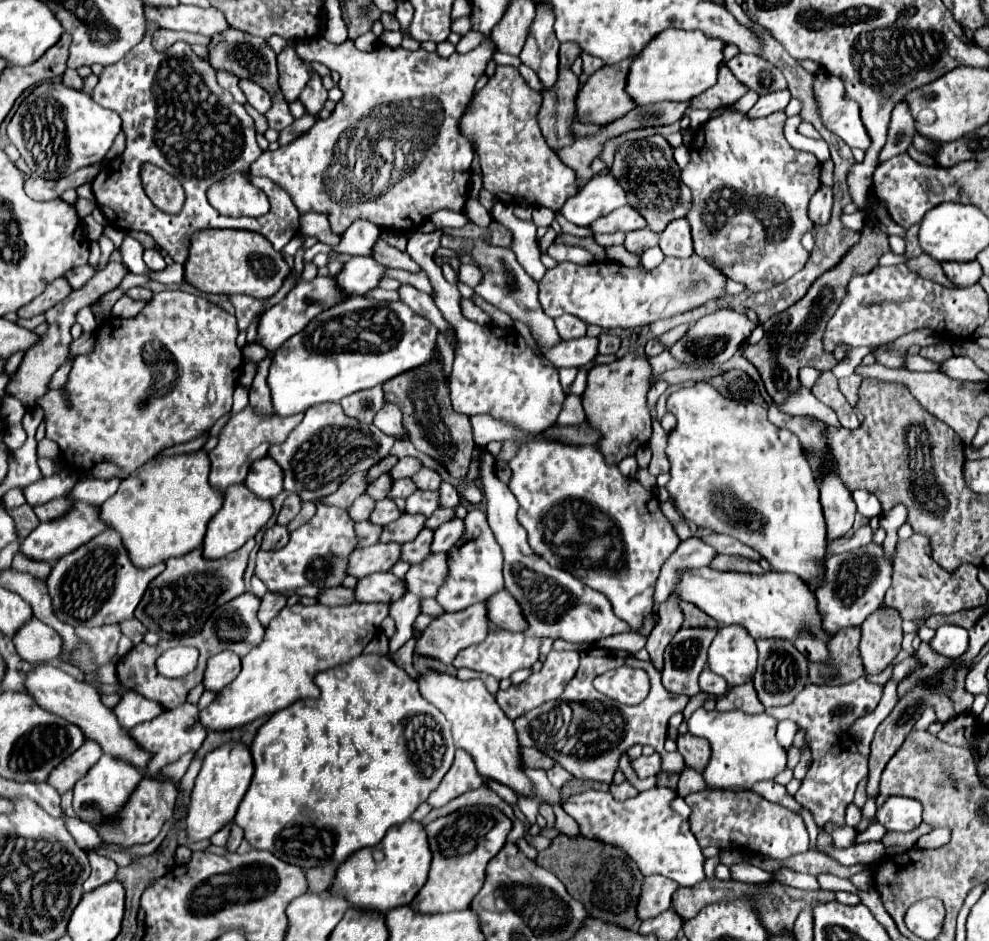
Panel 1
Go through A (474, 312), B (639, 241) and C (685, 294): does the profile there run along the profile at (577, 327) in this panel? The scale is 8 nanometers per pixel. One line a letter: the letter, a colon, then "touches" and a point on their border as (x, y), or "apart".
A: apart
B: apart
C: touches (572, 315)

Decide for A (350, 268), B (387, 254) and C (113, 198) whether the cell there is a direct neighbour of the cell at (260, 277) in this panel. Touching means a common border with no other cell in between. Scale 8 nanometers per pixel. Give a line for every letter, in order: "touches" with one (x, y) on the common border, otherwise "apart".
A: apart
B: apart
C: touches (234, 229)

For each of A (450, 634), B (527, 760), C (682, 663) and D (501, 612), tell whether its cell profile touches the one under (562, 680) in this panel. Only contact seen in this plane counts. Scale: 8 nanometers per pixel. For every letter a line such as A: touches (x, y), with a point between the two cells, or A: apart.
A: apart
B: apart
C: apart
D: apart

